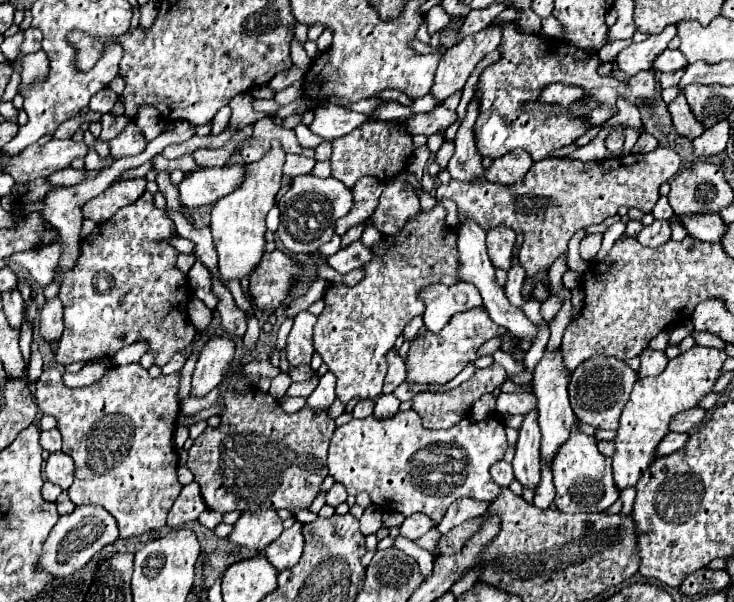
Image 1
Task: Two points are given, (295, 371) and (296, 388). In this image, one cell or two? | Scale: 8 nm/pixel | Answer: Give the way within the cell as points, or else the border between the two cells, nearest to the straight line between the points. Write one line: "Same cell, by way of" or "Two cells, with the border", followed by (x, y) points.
Two cells, with the border (293, 381), (303, 382), (311, 379), (311, 377), (316, 374)

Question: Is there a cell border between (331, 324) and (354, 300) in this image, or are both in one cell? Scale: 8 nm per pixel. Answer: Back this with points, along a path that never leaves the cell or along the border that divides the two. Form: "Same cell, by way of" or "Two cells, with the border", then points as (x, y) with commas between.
Same cell, by way of (335, 322)

